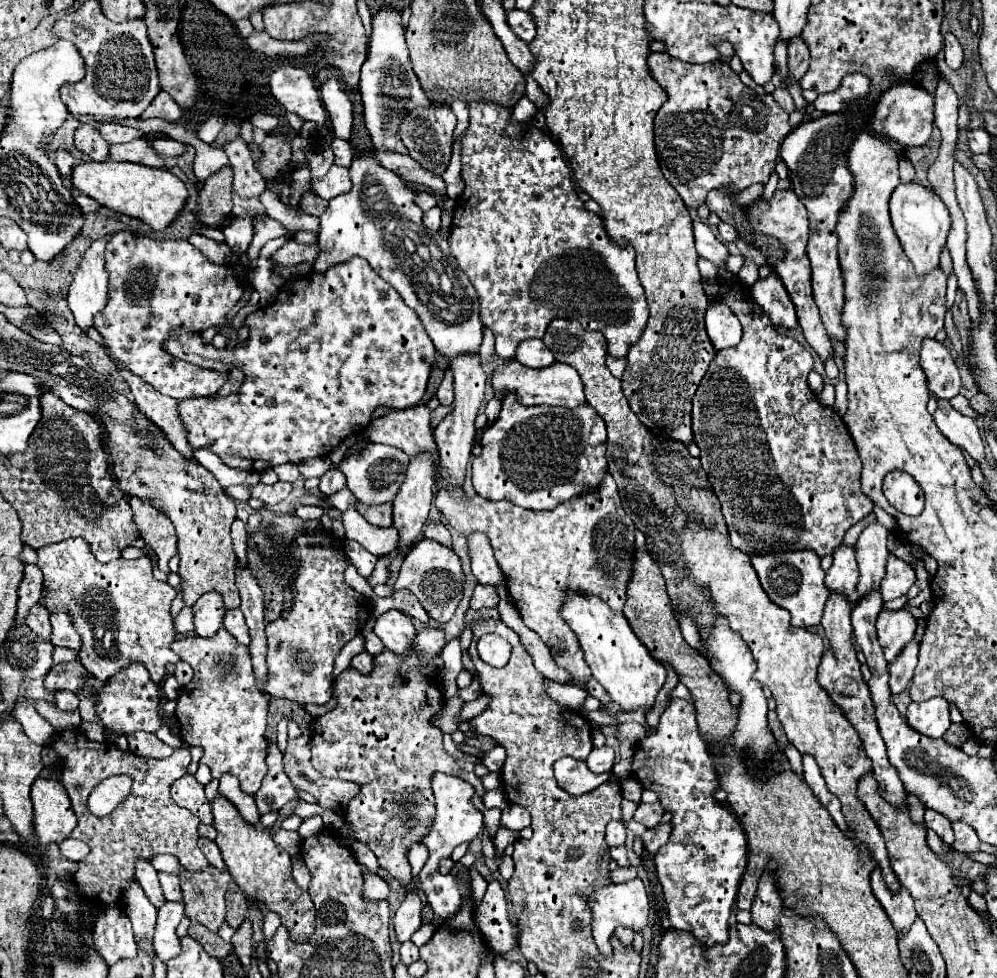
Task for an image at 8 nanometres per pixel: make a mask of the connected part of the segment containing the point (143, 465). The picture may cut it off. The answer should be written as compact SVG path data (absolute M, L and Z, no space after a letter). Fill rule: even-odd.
M103 417L105 423L105 451L109 453L109 463L111 463L111 473L119 483L119 489L123 489L125 495L139 495L141 499L151 499L159 511L163 511L175 525L177 529L177 539L179 539L179 575L181 575L181 587L185 595L185 605L193 605L203 593L207 591L219 591L225 599L227 609L239 609L239 591L235 587L235 553L231 545L231 523L237 517L235 513L235 503L221 489L219 481L197 461L183 459L179 451L171 447L171 443L161 435L159 429L155 429L147 419L143 423L135 423L137 429L141 429L141 435L133 433L131 425L123 425L119 421L113 421L109 417ZM151 425L151 435L145 433L145 427Z

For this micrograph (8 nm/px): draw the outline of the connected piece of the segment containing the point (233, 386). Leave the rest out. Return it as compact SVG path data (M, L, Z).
M234 368L231 371L230 375L231 377L227 381L227 383L225 383L225 385L223 385L223 387L221 387L218 393L212 396L212 398L227 396L239 390L244 379L243 372L238 368Z

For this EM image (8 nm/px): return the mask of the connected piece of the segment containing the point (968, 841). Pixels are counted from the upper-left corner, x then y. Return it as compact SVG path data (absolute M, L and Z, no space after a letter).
M955 821L953 823L953 831L955 831L955 843L953 843L953 849L957 851L963 851L963 853L977 853L979 851L979 837L975 833L973 827L969 827L967 823L961 823L961 821Z

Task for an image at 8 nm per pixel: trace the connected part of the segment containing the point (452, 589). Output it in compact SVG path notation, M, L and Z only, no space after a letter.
M421 539L405 557L399 577L395 581L394 587L386 587L386 584L380 584L373 587L374 593L379 597L392 595L392 589L409 589L415 593L415 597L421 601L421 605L427 609L429 617L437 621L449 621L455 615L457 603L463 597L463 585L465 585L465 575L461 567L461 559L451 547L445 547L433 539Z

